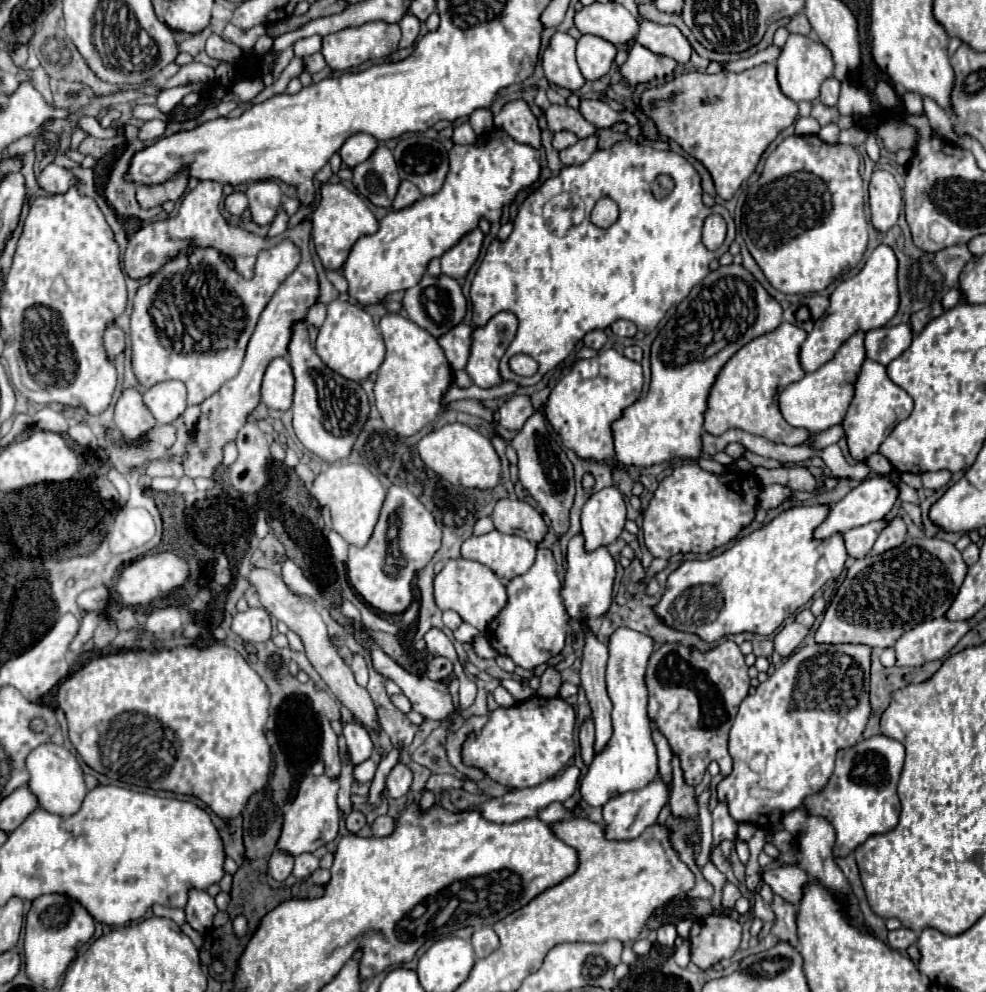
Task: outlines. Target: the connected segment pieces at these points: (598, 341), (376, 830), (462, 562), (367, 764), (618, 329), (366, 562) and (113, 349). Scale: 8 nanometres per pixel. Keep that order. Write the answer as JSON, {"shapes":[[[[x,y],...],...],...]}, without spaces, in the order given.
{"shapes":[[[[590,331],[582,341],[584,341],[586,347],[592,347],[592,349],[600,351],[606,343],[606,335],[604,335],[604,331]]],[[[382,815],[382,817],[376,817],[370,827],[372,827],[372,833],[374,833],[376,837],[384,837],[384,835],[390,835],[390,833],[392,833],[392,829],[394,829],[394,819]]],[[[462,557],[450,559],[444,565],[444,569],[436,575],[434,597],[442,611],[446,611],[446,609],[456,611],[466,623],[474,625],[480,631],[484,631],[488,627],[488,623],[502,611],[502,607],[508,601],[506,585],[502,583],[500,577],[496,577],[496,573],[490,567],[476,563],[476,561],[462,559]]],[[[370,759],[370,761],[364,761],[362,765],[356,765],[356,767],[354,767],[354,777],[356,777],[358,783],[368,783],[368,781],[372,781],[374,773],[376,773],[376,763],[374,763],[372,759]]],[[[624,319],[614,321],[614,323],[610,325],[610,329],[612,329],[612,333],[618,335],[618,337],[634,337],[634,335],[636,335],[636,325],[634,325],[632,321],[624,321]]],[[[398,485],[388,489],[380,519],[368,545],[350,547],[348,581],[362,595],[362,599],[382,613],[404,613],[412,601],[412,579],[430,563],[440,547],[442,531],[426,507],[408,491]]],[[[108,323],[104,332],[104,347],[106,347],[106,355],[110,361],[114,361],[126,347],[126,335],[121,330],[115,331],[110,328]]]]}

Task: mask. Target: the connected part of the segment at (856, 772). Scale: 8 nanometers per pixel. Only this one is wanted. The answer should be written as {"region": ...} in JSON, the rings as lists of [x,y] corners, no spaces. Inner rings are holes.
{"region":[[[874,735],[838,751],[836,769],[828,783],[818,793],[804,799],[804,811],[808,815],[824,817],[834,827],[834,857],[846,857],[870,835],[886,833],[896,827],[900,815],[896,783],[900,779],[902,765],[904,745],[886,735]]]}

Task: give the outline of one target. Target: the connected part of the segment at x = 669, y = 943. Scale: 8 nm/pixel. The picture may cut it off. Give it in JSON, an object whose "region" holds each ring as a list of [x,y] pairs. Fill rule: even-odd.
{"region":[[[662,925],[658,929],[658,943],[662,947],[674,947],[676,941],[676,927],[674,925]]]}

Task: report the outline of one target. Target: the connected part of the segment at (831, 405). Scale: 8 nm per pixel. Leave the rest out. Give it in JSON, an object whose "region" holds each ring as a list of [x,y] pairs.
{"region":[[[864,331],[854,333],[834,355],[832,361],[824,363],[820,369],[806,373],[800,381],[788,385],[780,393],[780,411],[784,419],[794,425],[794,427],[804,427],[810,433],[818,433],[822,429],[828,429],[830,425],[842,423],[848,405],[854,397],[854,383],[858,379],[860,367],[866,359],[866,349],[864,349]]]}

